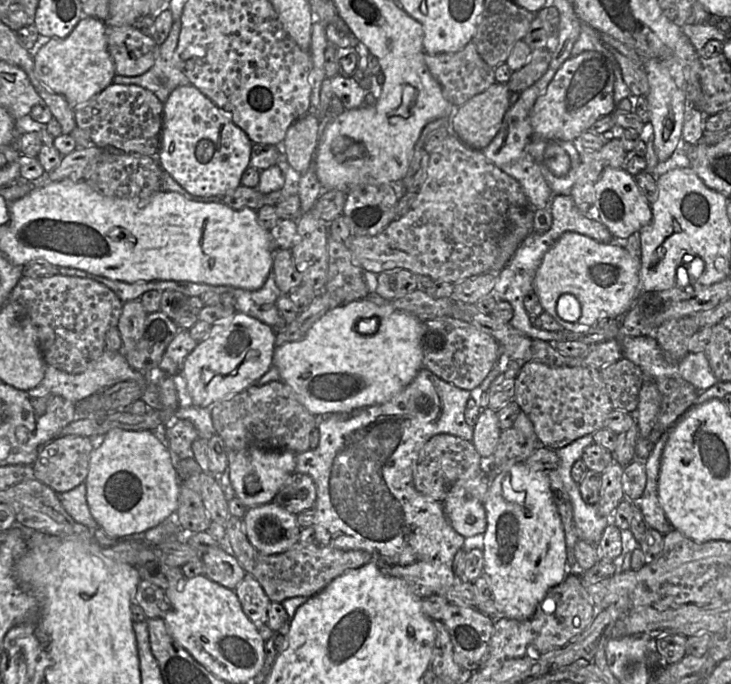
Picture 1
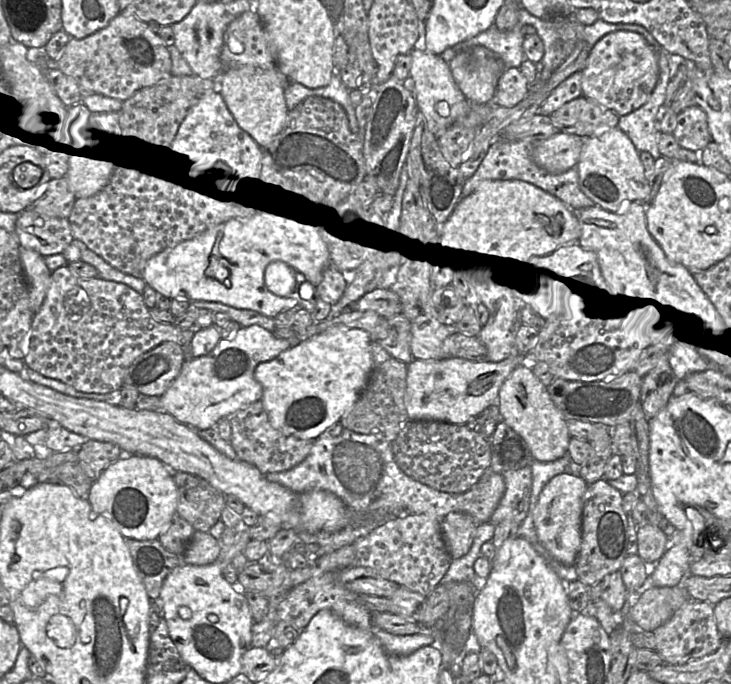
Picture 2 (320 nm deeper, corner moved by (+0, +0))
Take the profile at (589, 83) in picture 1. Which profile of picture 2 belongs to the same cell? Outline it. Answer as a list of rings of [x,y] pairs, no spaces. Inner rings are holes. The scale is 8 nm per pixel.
[[[610,32],[592,47],[582,73],[582,96],[623,116],[640,108],[650,98],[659,78],[657,54],[639,33]]]

